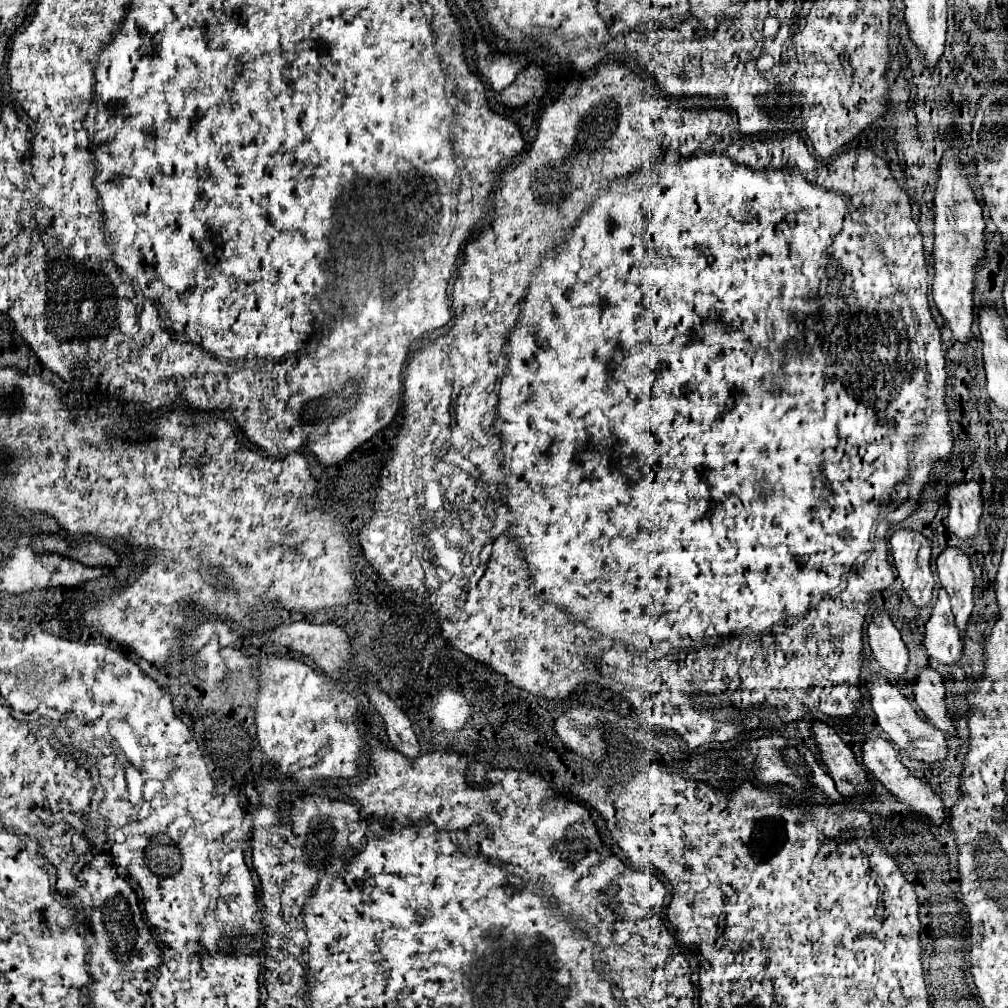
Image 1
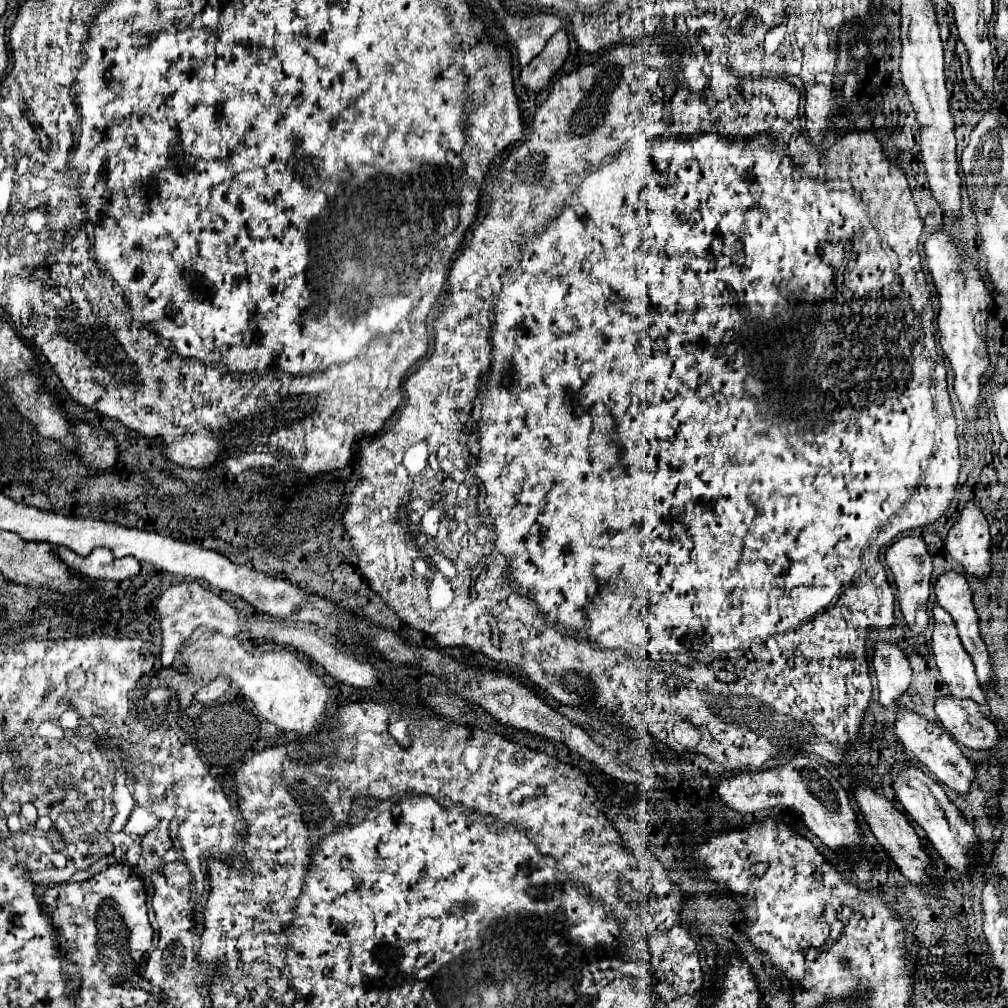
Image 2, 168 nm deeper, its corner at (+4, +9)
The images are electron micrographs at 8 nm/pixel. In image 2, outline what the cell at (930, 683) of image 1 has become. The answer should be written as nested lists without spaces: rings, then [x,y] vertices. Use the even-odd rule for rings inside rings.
[[[938,697],[936,715],[942,727],[952,735],[958,745],[976,751],[996,749],[1000,743],[1000,733],[996,725],[980,713],[980,707],[972,699],[954,699]]]

